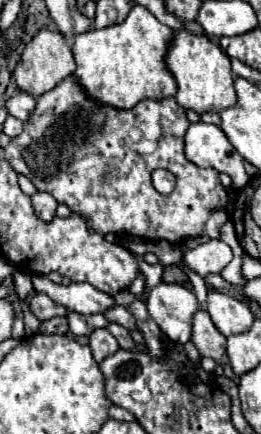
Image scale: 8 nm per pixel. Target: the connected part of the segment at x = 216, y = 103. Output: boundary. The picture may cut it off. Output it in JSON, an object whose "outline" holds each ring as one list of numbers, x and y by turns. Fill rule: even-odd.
{"outline":[[187,28,175,30,173,40,169,42,165,54,165,66,177,82,177,104,183,108,191,108,197,114,203,112,221,112,237,102,233,88,233,70,229,56,219,48,215,40,203,34,193,34]]}

